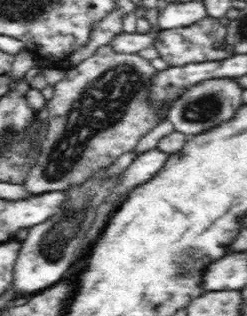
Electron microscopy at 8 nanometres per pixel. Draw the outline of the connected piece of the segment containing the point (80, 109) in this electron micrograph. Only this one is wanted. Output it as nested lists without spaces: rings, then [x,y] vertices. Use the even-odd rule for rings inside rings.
[[[111,43],[99,46],[87,60],[67,70],[65,78],[52,85],[53,97],[46,102],[50,122],[48,138],[37,166],[31,168],[31,174],[23,184],[27,192],[36,195],[47,191],[64,191],[71,183],[83,180],[92,170],[110,165],[121,154],[133,151],[142,138],[168,119],[171,109],[186,96],[190,88],[181,87],[170,97],[155,98],[153,86],[161,74],[151,60],[137,53],[120,51]]]

